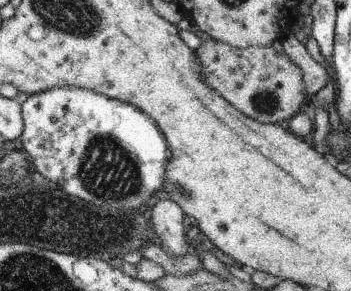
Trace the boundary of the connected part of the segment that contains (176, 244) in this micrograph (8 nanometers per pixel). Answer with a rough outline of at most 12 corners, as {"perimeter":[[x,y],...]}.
{"perimeter":[[171,199],[152,205],[152,225],[168,255],[187,253],[184,212]]}

